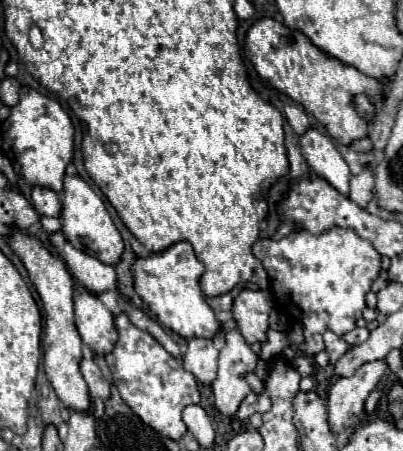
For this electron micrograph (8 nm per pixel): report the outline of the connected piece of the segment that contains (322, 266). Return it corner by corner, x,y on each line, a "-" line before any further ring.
333,227
323,235
293,231
279,241
259,239
253,245
253,255
268,273
279,310
303,325
305,343
301,343
299,349
307,355
323,349
321,335
327,329
337,335
355,329
355,321
365,309
365,295
381,269
381,255
373,245
357,237
351,229
341,227

